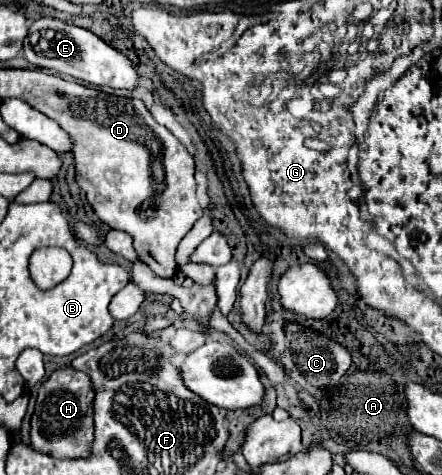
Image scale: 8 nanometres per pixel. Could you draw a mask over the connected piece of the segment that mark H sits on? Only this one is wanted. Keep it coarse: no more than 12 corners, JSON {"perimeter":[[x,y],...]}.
{"perimeter":[[55,370],[39,388],[31,446],[83,458],[93,442],[93,386]]}

